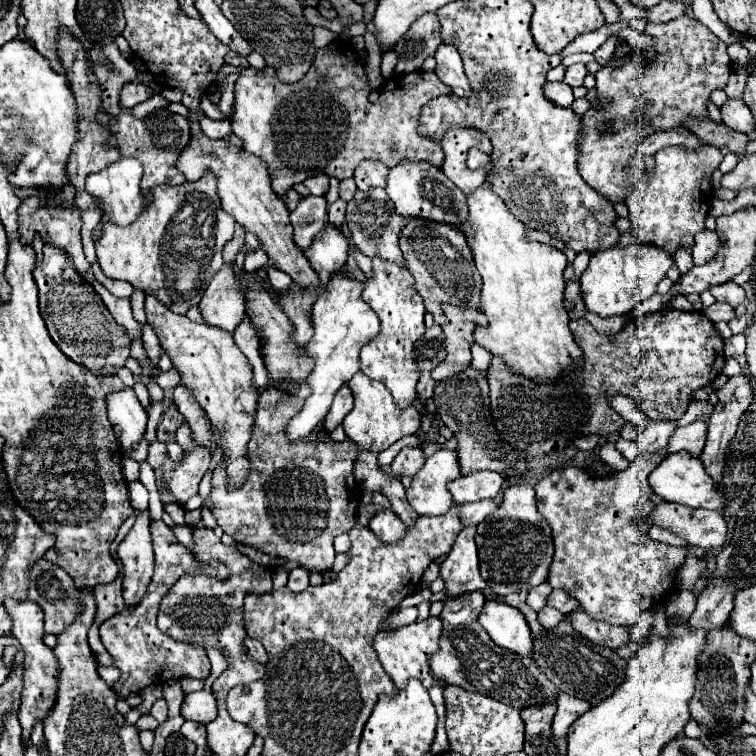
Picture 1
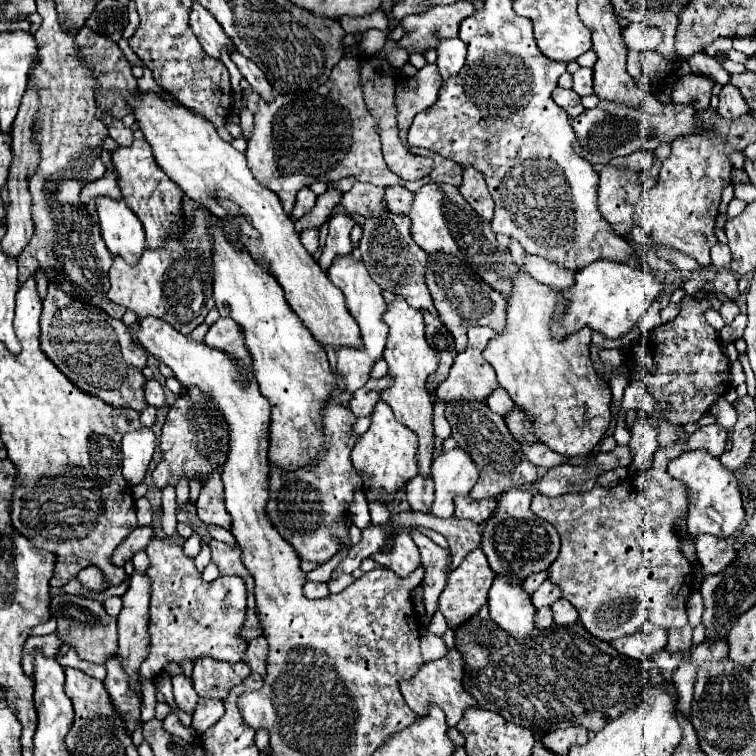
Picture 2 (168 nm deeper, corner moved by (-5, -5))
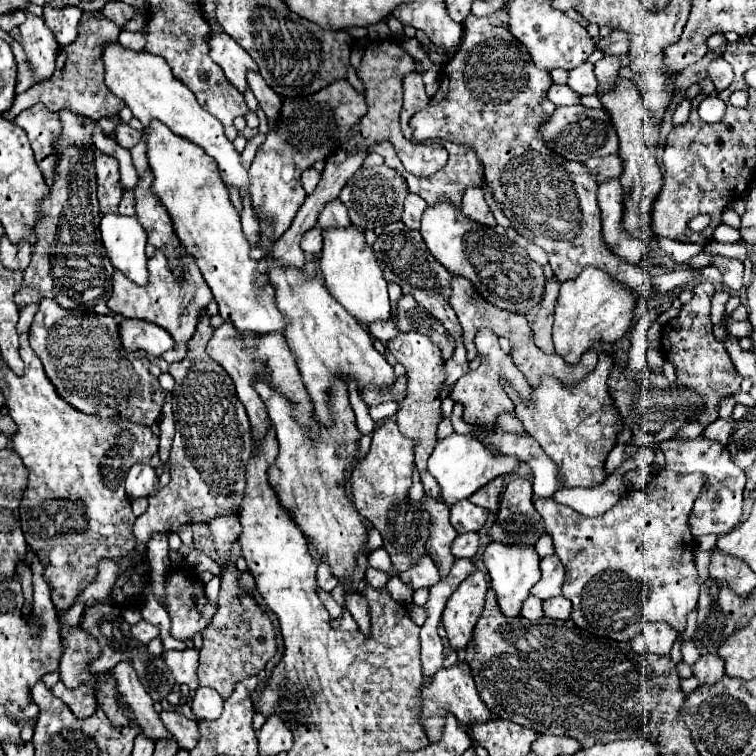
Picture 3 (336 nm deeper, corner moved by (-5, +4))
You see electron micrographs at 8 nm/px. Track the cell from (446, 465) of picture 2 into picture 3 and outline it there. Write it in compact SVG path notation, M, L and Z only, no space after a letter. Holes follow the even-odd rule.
M449 435L437 441L435 451L429 457L429 473L437 479L441 487L441 497L447 505L471 497L479 487L493 481L499 475L513 475L519 469L519 459L513 455L493 455L477 437L473 435Z

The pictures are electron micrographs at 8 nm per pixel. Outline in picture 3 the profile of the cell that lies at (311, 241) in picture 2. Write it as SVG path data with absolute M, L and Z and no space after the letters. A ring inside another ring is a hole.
M313 227L311 231L307 231L301 239L301 249L309 255L315 255L323 249L323 237L321 237L321 229Z

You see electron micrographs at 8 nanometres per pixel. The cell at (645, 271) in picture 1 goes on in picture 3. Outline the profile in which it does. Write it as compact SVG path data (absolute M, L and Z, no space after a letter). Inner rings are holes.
M587 267L577 279L561 283L557 307L555 307L555 325L553 325L553 343L555 353L565 359L569 365L577 365L577 359L597 341L615 343L619 341L635 315L637 301L633 291L625 289L621 283L611 279L607 273L597 267Z

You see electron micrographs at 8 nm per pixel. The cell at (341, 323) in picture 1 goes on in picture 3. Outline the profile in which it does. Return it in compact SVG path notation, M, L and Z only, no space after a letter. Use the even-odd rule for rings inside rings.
M337 227L333 231L323 231L323 251L319 259L319 267L329 287L329 293L361 323L373 321L387 321L391 317L389 295L387 295L387 281L383 279L383 271L373 255L373 247L365 243L365 235L361 229Z

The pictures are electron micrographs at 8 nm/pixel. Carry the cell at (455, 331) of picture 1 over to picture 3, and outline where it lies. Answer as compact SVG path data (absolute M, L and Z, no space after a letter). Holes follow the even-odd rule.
M479 329L477 337L475 337L475 345L479 349L479 357L481 357L481 365L475 371L469 371L467 375L463 375L451 391L451 399L457 403L465 405L465 413L463 419L467 423L475 423L479 427L497 427L497 419L501 413L513 413L513 403L507 397L501 379L507 379L511 383L511 387L521 395L521 399L529 399L531 395L531 385L525 383L525 377L521 375L521 371L513 365L511 357L499 349L497 343L497 335L489 329Z

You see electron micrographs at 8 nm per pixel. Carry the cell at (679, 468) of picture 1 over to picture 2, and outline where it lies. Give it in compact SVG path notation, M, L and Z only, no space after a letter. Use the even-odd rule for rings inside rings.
M687 450L679 458L673 458L669 462L667 472L687 486L687 500L689 500L687 530L691 536L713 534L719 538L729 538L739 528L739 524L745 518L745 510L741 506L741 492L737 486L737 478L731 470L721 466L719 458L709 456L707 450Z

